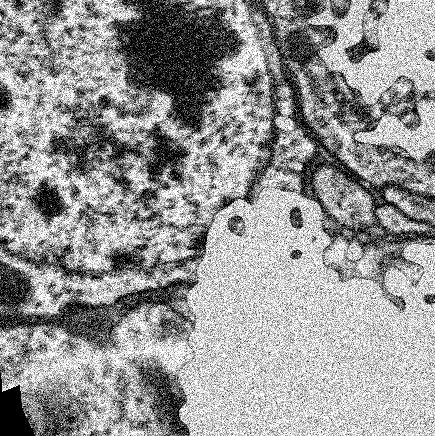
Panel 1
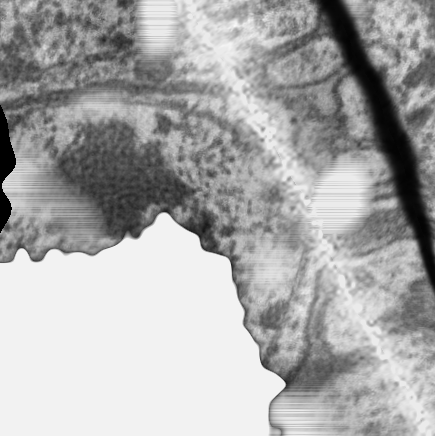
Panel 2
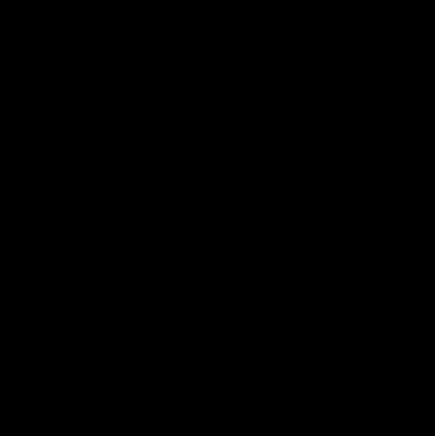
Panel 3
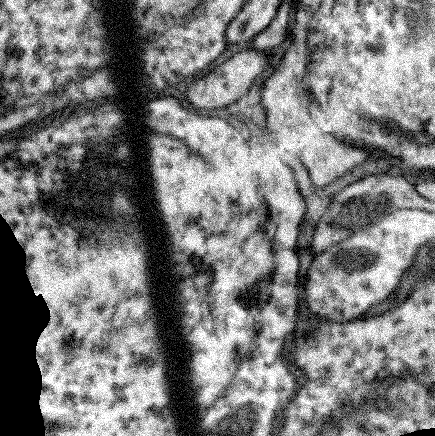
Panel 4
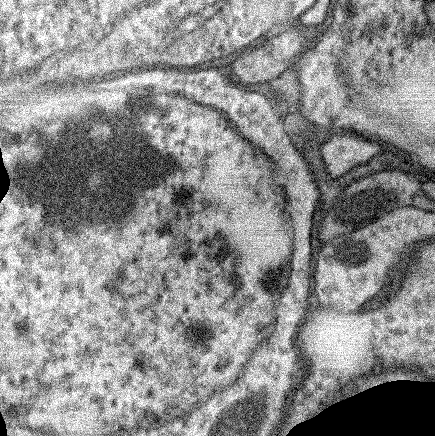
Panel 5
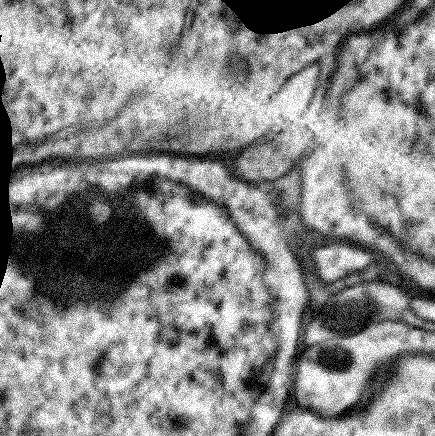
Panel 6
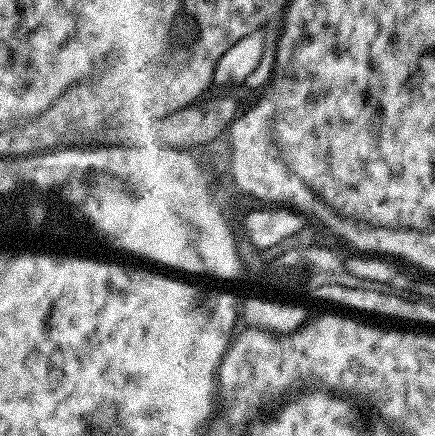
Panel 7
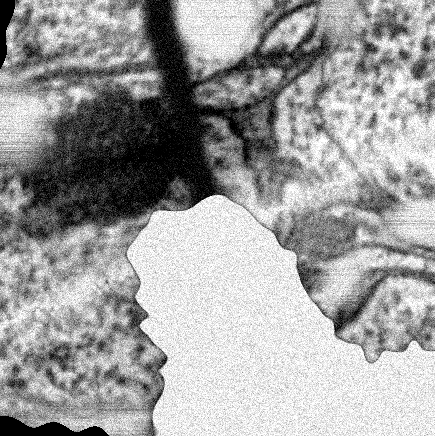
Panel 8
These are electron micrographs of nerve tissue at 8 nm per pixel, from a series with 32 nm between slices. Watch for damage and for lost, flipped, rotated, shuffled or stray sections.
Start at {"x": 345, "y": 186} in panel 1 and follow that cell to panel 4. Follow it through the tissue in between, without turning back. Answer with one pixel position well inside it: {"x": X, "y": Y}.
{"x": 230, "y": 83}

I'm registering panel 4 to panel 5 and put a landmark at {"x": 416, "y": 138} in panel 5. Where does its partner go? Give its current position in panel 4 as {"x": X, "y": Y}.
{"x": 400, "y": 142}

